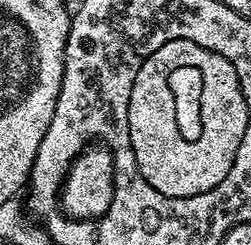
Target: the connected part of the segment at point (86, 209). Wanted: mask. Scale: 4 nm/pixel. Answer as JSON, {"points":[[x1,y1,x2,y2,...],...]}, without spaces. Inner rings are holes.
{"points":[[88,137,68,159,56,189,52,189,52,207,60,201,62,209,58,211,62,221,72,221,78,225,88,223,90,227,96,227,108,219,108,213,114,205,116,187,116,163,110,153,110,143,102,137]]}

